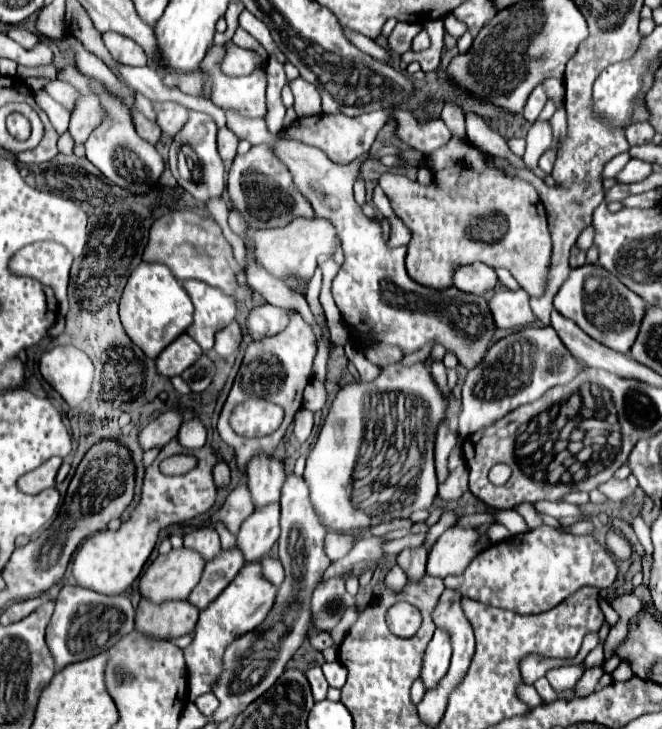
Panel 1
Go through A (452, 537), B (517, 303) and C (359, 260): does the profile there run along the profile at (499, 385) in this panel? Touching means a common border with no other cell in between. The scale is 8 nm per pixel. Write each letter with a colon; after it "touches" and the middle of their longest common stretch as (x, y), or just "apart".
A: apart
B: touches (522, 327)
C: touches (483, 357)

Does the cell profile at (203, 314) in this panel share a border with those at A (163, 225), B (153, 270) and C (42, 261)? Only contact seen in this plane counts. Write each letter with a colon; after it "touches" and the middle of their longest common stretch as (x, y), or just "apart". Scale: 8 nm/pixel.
A: touches (214, 286)
B: touches (191, 302)
C: apart

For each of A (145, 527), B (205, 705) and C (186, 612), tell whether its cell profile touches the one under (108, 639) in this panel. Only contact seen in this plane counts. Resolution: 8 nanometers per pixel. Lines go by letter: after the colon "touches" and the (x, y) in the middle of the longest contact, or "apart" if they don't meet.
A: touches (97, 591)
B: apart
C: touches (134, 617)

